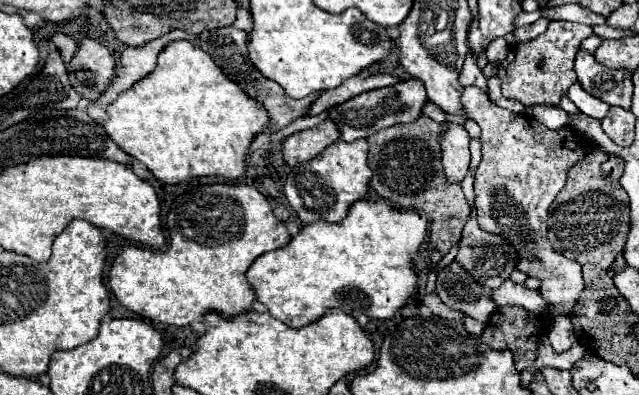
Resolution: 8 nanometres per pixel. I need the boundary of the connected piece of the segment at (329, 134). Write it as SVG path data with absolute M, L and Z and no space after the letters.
M326 119L324 123L320 123L314 129L306 129L306 131L286 137L284 147L282 147L284 161L290 167L310 161L310 159L318 157L328 145L336 143L338 139L340 139L340 131L338 131L336 123L332 119Z

